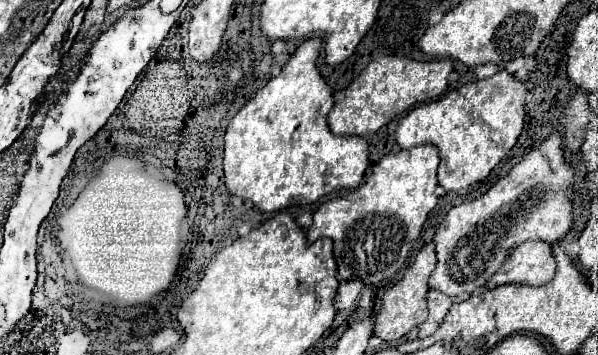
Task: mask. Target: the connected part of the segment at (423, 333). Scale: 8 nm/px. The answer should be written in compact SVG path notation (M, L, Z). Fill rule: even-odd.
M427 292L427 308L429 308L429 316L427 316L427 320L423 322L423 324L419 324L419 338L427 338L427 336L431 336L437 328L439 328L439 324L443 322L443 318L445 318L445 314L449 312L449 308L451 308L451 298L447 298L447 296L443 296L441 292Z

